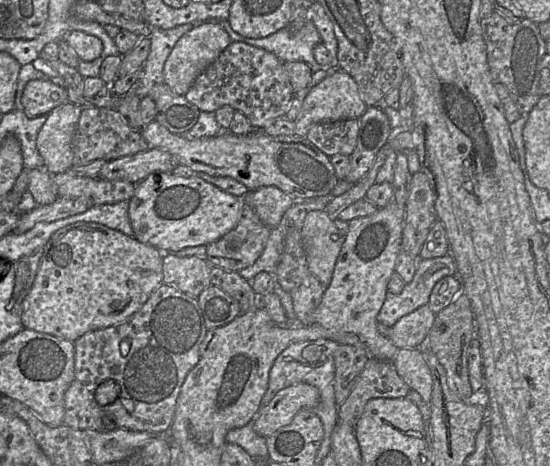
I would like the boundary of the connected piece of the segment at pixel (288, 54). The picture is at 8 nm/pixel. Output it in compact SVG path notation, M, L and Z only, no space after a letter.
M228 20L223 21L207 21L207 22L218 22L229 34L232 41L238 41L238 42L244 42L251 46L255 46L258 48L262 48L264 50L267 50L274 55L276 55L279 59L281 59L283 62L285 61L301 61L306 63L312 70L313 73L320 71L324 68L324 66L318 64L314 58L313 55L313 49L314 47L321 43L321 38L319 36L319 33L312 23L311 20L306 20L304 26L300 31L297 33L291 33L289 26L286 26L279 31L277 31L274 34L271 34L265 38L248 38L243 37L242 35L235 32Z

